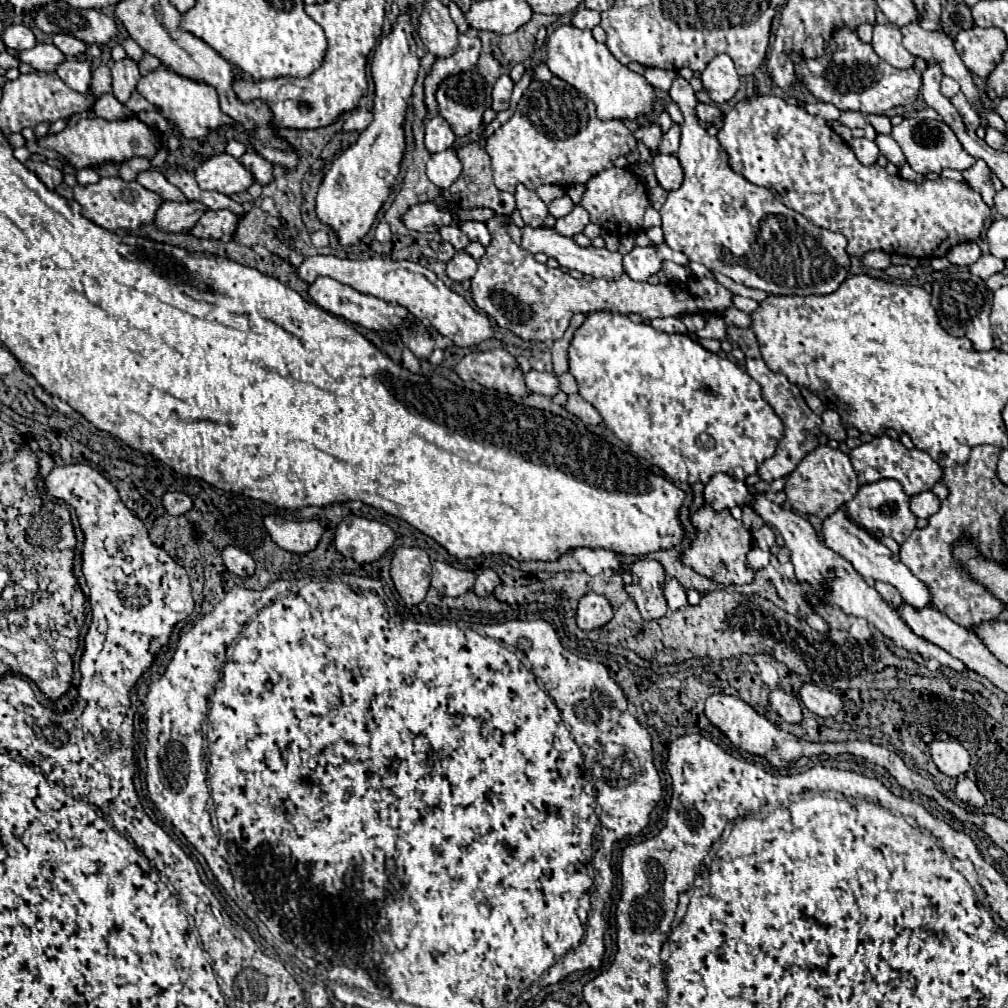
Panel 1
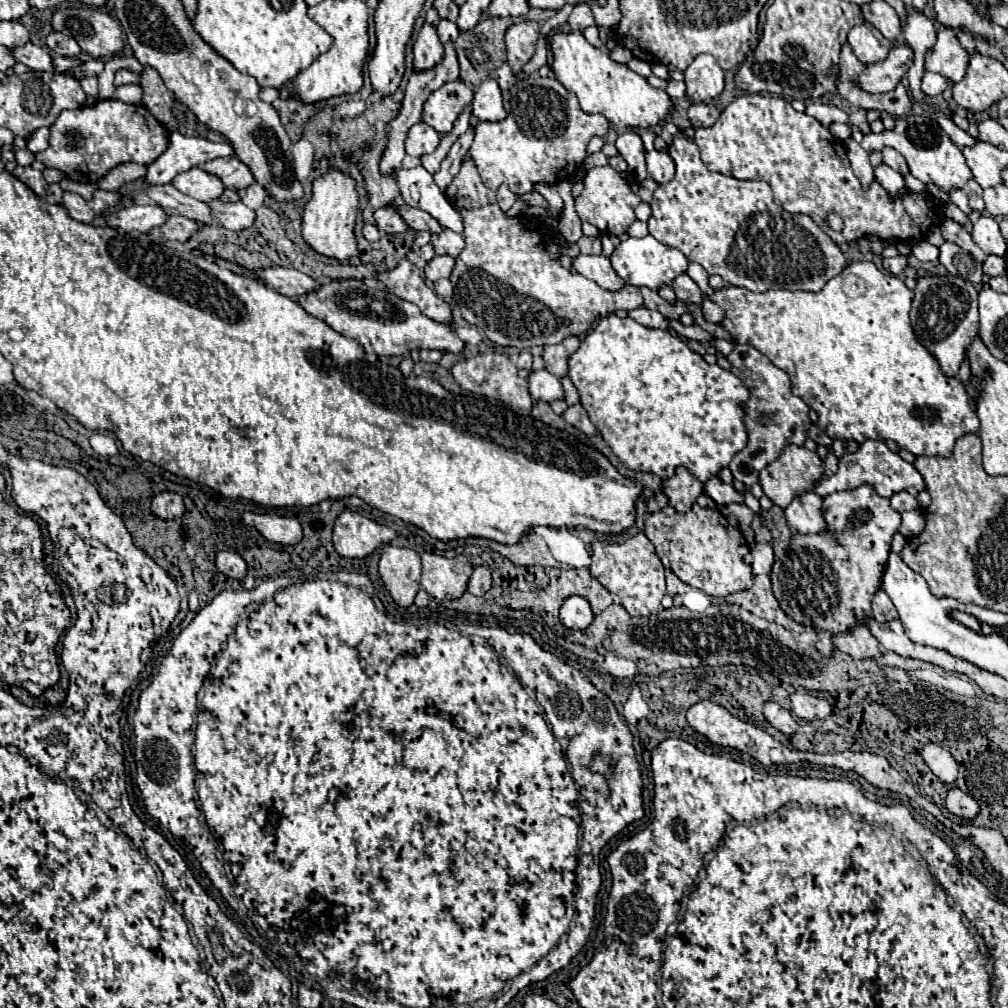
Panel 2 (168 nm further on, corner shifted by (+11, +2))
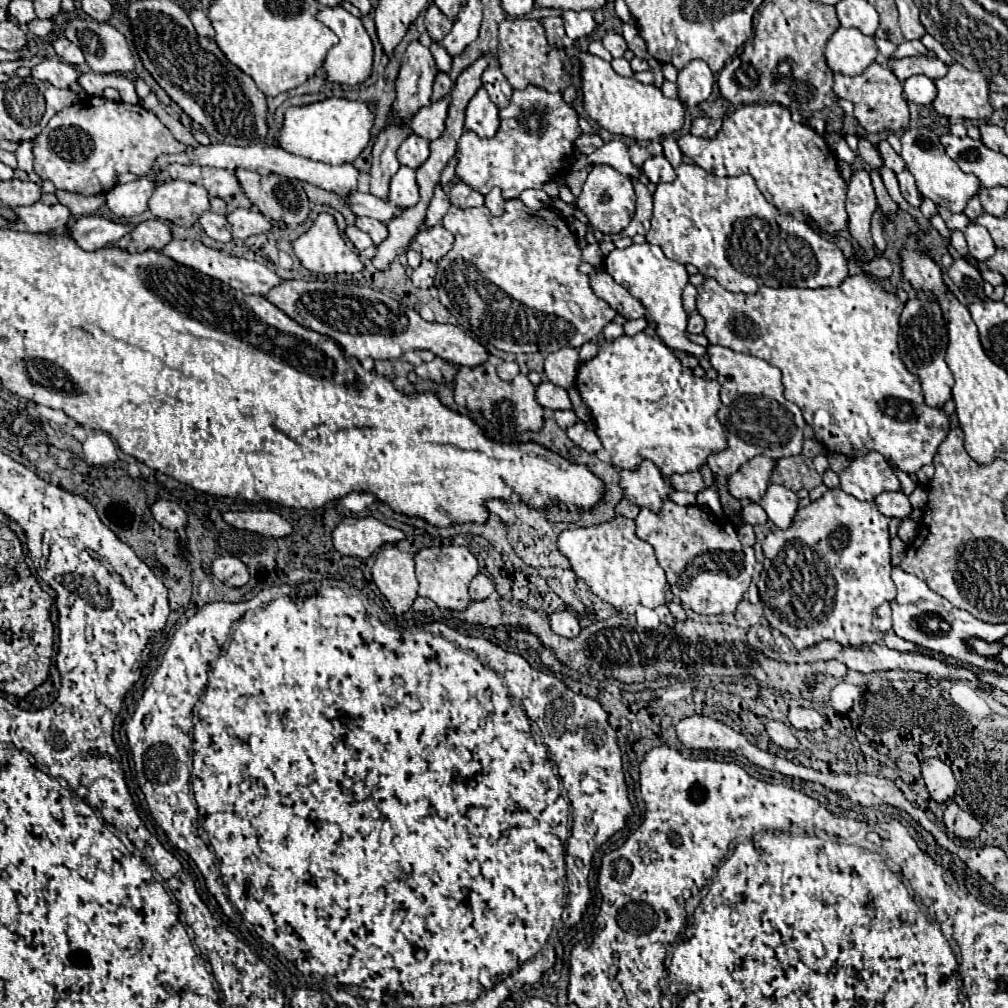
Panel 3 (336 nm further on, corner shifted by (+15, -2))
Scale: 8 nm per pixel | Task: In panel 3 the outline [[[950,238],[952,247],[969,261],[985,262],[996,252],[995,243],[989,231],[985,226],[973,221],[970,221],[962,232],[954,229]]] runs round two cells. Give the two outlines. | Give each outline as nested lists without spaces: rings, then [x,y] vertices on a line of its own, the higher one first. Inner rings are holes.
[[[970,221],[962,232],[967,242],[968,253],[974,257],[975,262],[985,262],[995,254],[995,243],[985,226]]]
[[[954,229],[950,238],[950,244],[962,255],[963,258],[966,258],[969,261],[974,261],[974,257],[971,257],[970,253],[968,253],[967,242],[963,232]]]

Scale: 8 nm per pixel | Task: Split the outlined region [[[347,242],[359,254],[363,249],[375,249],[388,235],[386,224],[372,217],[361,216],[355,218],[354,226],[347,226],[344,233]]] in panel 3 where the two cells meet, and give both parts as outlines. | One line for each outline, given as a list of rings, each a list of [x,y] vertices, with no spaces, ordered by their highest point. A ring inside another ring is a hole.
[[[356,217],[354,227],[357,227],[357,229],[360,229],[363,233],[369,235],[375,247],[379,245],[381,241],[385,240],[388,235],[386,224],[372,217]]]
[[[347,226],[344,234],[347,236],[346,238],[349,245],[359,254],[363,254],[361,251],[363,251],[363,249],[369,249],[369,247],[371,250],[375,249],[373,240],[369,238],[369,235],[363,233],[363,231],[360,231],[357,227]]]

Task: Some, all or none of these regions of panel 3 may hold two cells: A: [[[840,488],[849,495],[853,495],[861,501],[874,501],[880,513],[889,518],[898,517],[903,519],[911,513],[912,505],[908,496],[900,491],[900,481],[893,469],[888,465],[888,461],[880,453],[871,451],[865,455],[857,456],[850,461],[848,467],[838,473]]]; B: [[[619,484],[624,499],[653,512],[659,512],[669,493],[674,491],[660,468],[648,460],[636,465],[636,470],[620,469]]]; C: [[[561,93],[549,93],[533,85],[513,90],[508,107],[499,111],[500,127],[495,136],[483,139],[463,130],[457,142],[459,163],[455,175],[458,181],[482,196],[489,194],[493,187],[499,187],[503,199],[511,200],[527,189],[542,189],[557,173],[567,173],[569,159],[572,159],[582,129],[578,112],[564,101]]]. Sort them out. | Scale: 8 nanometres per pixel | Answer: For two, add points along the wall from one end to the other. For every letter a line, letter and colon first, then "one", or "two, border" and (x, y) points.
A: two, border (899, 491), (885, 490), (874, 500)
B: one
C: one

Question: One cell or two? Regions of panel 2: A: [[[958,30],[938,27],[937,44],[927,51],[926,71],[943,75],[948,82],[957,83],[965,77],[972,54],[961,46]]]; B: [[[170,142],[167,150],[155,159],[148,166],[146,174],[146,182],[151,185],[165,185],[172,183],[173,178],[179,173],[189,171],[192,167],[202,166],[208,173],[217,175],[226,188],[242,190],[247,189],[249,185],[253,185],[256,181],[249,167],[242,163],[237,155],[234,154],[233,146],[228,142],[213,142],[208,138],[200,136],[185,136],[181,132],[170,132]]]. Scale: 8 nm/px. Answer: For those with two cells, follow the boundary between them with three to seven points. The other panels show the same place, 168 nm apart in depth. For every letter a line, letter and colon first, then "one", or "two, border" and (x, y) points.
A: one
B: two, border (234, 154), (212, 158), (204, 166)

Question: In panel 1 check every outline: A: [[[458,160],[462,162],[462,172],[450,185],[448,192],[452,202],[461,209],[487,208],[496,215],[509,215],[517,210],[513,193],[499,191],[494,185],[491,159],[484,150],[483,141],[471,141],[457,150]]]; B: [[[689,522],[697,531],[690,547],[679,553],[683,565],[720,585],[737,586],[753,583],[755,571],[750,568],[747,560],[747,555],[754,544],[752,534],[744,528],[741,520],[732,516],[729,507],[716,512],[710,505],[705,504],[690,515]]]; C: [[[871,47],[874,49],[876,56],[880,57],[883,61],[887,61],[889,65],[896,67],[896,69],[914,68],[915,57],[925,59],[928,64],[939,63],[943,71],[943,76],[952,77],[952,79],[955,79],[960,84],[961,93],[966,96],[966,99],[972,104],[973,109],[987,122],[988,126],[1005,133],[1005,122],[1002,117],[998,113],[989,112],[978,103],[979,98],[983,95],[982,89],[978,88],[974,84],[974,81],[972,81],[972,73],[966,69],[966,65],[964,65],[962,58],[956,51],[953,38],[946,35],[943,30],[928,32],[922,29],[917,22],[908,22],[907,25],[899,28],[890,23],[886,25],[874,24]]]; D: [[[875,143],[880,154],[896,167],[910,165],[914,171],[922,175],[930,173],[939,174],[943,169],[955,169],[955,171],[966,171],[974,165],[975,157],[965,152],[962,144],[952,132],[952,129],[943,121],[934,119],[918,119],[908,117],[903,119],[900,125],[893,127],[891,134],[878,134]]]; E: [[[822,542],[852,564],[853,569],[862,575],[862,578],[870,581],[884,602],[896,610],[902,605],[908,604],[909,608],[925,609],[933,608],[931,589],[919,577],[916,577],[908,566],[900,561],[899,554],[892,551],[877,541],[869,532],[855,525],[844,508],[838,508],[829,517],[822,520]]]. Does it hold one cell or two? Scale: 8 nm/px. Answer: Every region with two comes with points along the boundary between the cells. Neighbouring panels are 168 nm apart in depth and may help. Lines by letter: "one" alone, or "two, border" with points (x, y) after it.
A: one
B: one
C: two, border (899, 27), (901, 44), (915, 56)
D: two, border (891, 134), (890, 136), (903, 152), (904, 160), (907, 163)
E: two, border (872, 583), (879, 580), (891, 584), (905, 603)

